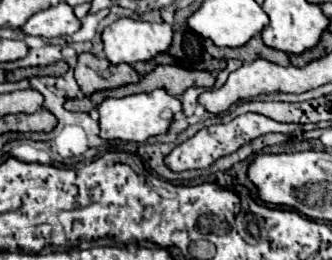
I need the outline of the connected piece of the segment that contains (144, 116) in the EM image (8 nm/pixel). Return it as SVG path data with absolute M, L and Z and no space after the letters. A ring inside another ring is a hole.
M158 88L154 92L132 94L124 98L110 98L98 104L100 114L100 138L104 140L124 140L124 142L146 142L150 136L164 134L172 122L172 116L182 112L178 98L170 96L166 90Z

